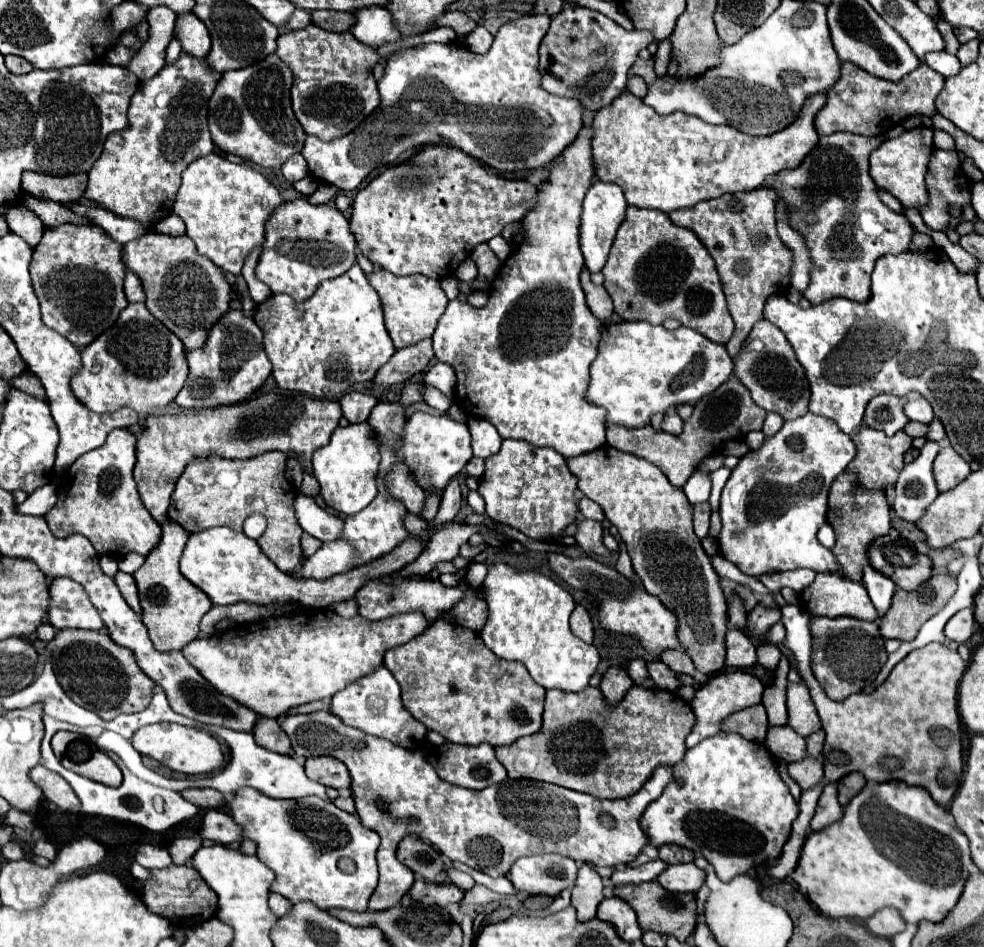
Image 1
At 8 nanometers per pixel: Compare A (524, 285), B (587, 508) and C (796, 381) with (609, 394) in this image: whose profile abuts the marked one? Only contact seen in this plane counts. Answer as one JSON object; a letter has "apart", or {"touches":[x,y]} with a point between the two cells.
{"A":{"touches":[589,380]},"B":"apart","C":{"touches":[733,365]}}

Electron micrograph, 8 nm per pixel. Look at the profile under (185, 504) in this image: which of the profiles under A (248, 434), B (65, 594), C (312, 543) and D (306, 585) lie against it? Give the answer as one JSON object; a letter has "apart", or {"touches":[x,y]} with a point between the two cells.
{"A":{"touches":[223,458]},"B":"apart","C":{"touches":[301,547]},"D":{"touches":[269,559]}}

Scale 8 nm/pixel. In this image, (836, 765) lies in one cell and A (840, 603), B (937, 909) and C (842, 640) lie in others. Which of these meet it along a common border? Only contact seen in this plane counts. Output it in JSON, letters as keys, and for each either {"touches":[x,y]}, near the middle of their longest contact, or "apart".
{"A":{"touches":[805,610]},"B":{"touches":[911,787]},"C":{"touches":[816,678]}}

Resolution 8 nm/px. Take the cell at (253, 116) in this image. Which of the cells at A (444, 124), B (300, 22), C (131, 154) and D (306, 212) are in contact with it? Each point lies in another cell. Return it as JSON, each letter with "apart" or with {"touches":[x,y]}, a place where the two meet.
{"A":{"touches":[303,143]},"B":"apart","C":{"touches":[207,112]},"D":"apart"}

